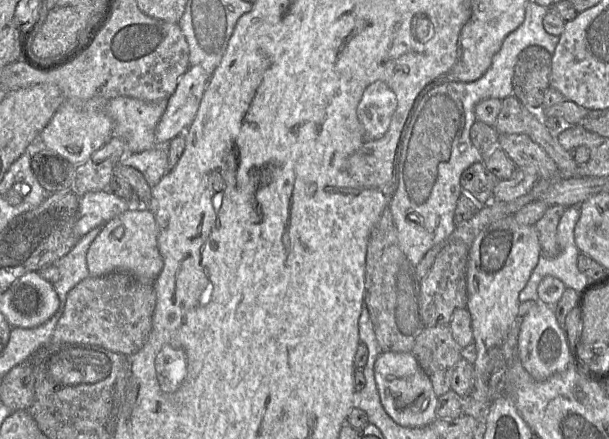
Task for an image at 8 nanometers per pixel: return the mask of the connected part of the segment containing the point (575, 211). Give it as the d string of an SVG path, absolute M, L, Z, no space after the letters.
M569 206L560 218L557 227L557 241L560 252L555 258L540 255L538 264L533 270L525 287L519 293L519 302L537 301L537 288L545 276L552 276L566 286L582 294L590 285L590 279L577 267L580 253L574 240L574 228L580 217L578 206Z

